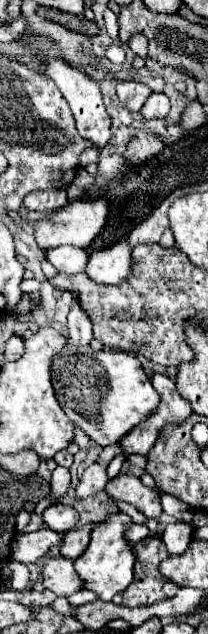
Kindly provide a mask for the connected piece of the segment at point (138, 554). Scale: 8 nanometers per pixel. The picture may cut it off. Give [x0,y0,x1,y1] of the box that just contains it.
[123,536,169,606]

